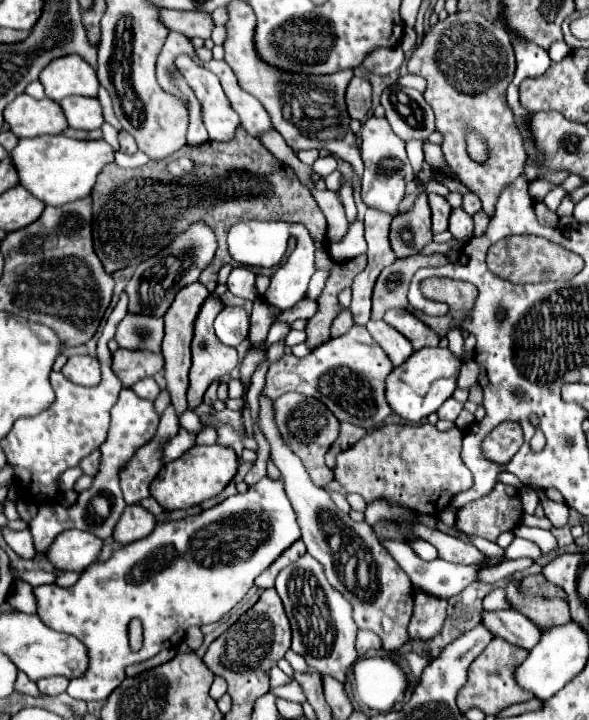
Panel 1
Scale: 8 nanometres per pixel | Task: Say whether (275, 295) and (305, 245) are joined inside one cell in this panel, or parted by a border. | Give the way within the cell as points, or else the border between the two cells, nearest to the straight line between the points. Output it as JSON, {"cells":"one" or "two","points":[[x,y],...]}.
{"cells":"one","points":[[294,270]]}

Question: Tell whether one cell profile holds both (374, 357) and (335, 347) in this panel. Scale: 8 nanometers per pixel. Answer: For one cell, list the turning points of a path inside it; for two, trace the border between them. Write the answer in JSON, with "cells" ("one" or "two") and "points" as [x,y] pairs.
{"cells":"one","points":[[355,354]]}

